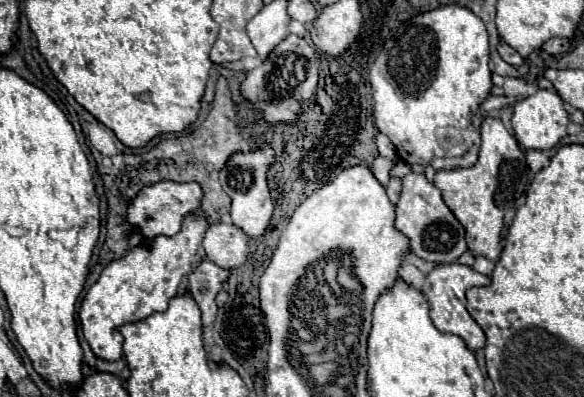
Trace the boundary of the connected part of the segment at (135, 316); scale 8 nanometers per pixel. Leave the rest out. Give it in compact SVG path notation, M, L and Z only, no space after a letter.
M194 211L186 215L182 229L174 237L158 235L146 243L132 247L122 259L106 265L100 279L90 287L80 307L84 337L98 357L106 361L116 361L122 357L122 333L118 333L118 325L144 321L146 317L150 317L150 313L168 309L170 299L180 293L184 277L194 271L194 265L198 265L198 261L202 261L198 249L202 245L206 229L208 219L204 211Z

